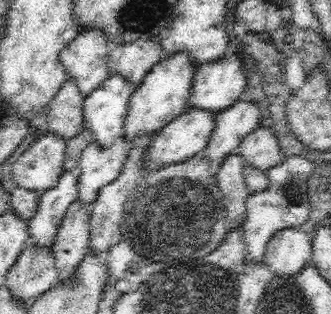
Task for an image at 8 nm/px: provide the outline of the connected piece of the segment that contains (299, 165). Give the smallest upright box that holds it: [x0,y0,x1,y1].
[241,155,313,261]

